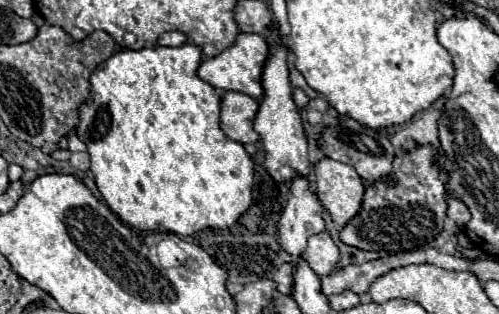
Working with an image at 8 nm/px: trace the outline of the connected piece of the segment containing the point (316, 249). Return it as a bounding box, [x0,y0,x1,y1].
[302,232,340,278]

